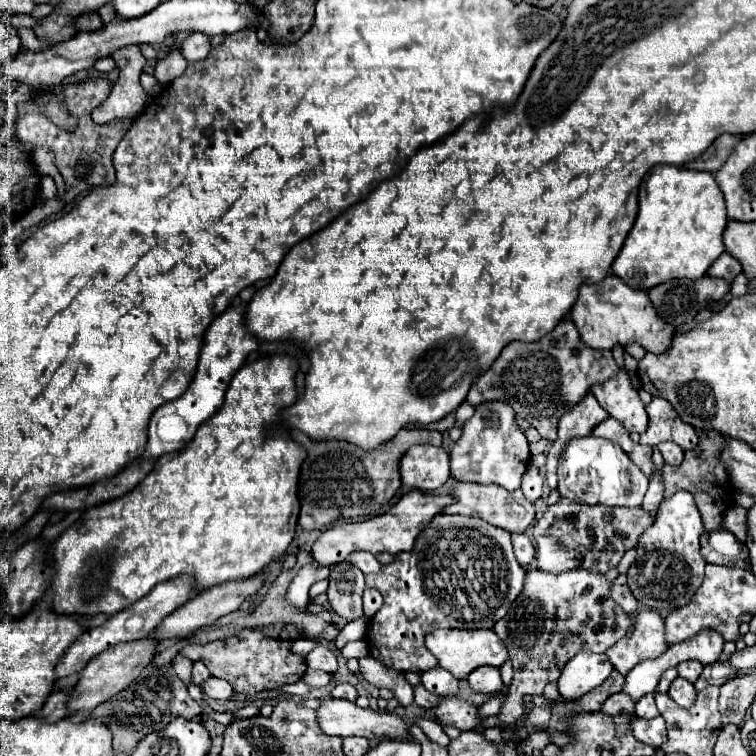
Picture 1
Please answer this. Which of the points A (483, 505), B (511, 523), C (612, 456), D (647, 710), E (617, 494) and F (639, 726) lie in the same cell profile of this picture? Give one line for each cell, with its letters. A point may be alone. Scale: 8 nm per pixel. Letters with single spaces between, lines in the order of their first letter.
A B
C E
D
F

